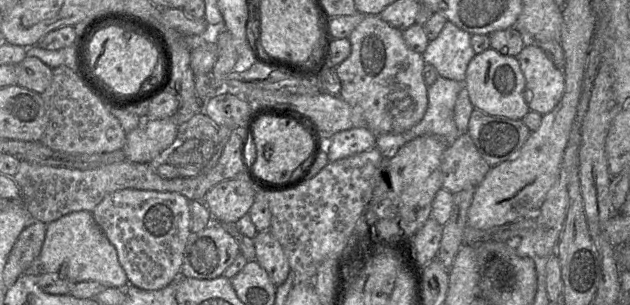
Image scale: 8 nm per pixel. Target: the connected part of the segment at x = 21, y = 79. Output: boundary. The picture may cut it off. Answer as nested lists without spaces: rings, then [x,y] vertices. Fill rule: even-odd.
[[[26,56],[16,65],[16,84],[43,93],[52,80],[52,69],[34,56]]]

